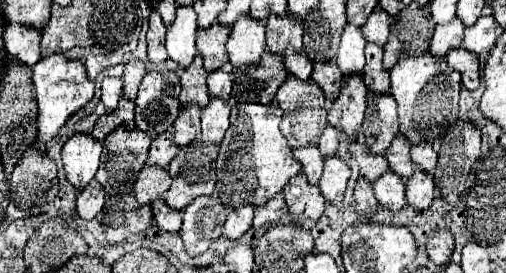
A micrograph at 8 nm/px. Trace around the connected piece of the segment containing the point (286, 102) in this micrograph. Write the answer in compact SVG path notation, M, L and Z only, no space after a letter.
M288 76L288 80L280 86L274 100L284 112L284 116L282 116L282 134L288 142L288 146L294 150L294 148L300 148L300 146L316 144L316 138L324 132L324 126L328 124L326 122L326 112L328 110L326 110L326 100L324 100L322 90L312 80L304 82L304 80Z

